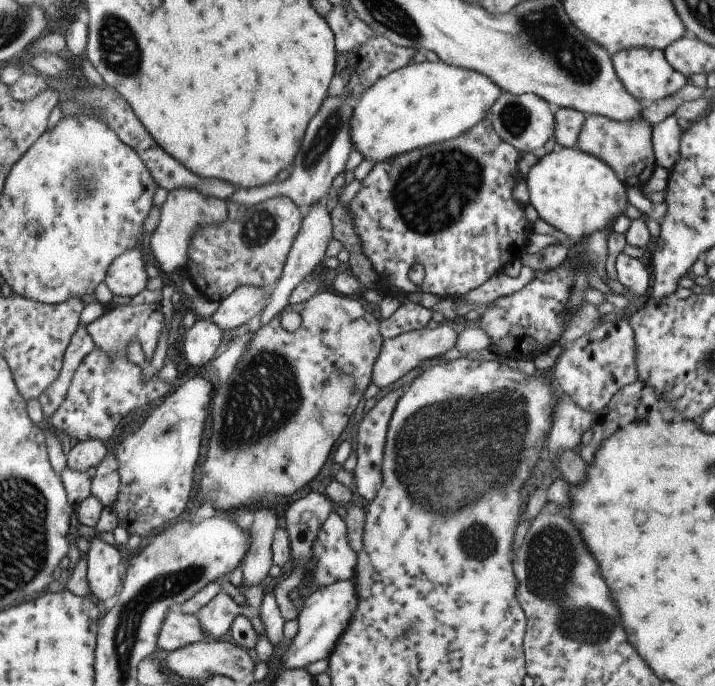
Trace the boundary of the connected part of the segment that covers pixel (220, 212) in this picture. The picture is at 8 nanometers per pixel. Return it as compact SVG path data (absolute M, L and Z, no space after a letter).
M175 188L168 191L164 202L160 205L159 222L155 229L149 234L149 246L153 258L157 260L161 272L165 274L174 273L177 268L185 269L187 264L187 246L191 240L191 234L195 232L197 226L203 224L219 224L228 218L226 213L226 202L213 198L213 196L203 196L197 190L191 188Z

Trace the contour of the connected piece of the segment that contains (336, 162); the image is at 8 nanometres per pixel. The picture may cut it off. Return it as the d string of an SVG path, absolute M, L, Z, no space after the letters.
M351 94L326 96L321 106L319 106L317 114L307 124L305 138L303 138L303 142L301 142L300 148L293 158L289 176L281 182L274 181L261 187L249 188L249 190L239 188L231 194L229 199L237 202L237 204L249 207L273 196L285 196L302 213L313 204L317 204L323 196L327 196L333 178L344 171L347 156L352 150L353 142L351 142L347 124L351 120L355 100L356 98L353 98Z

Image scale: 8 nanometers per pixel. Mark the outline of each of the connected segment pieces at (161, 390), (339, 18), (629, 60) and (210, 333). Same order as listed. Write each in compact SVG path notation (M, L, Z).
M143 303L136 306L115 305L103 310L102 314L94 318L93 321L85 326L85 332L89 334L93 341L93 350L86 354L79 362L70 379L70 384L66 394L59 404L58 408L50 415L49 422L53 430L65 432L67 436L75 438L77 442L85 442L91 438L97 438L101 442L107 440L115 426L127 417L129 412L137 410L143 404L149 404L157 398L163 398L167 390L174 382L165 384L157 374L149 376L143 382L143 372L141 368L131 363L127 359L127 346L131 341L137 341L140 344L143 358L150 361L155 355L158 338L161 335L163 327L163 315L159 312L159 303Z
M335 6L324 18L334 36L336 54L351 54L355 48L367 42L374 33L357 15L343 6Z
M627 48L619 50L610 56L610 61L619 78L625 92L629 96L634 96L644 103L655 102L666 96L671 96L679 92L683 85L689 82L686 76L673 70L670 64L667 64L663 51L657 48Z
M197 318L183 337L183 358L191 366L205 366L215 356L222 331L210 318Z

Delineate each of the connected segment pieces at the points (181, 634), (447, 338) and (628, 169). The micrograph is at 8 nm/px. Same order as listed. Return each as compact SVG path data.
M178 604L171 605L165 612L165 618L159 628L157 647L167 652L173 652L181 646L189 646L193 642L202 642L203 628L196 615L183 614Z
M440 324L440 326L431 329L425 327L412 330L411 332L401 332L399 336L383 341L381 350L379 350L379 354L377 354L375 362L373 362L373 368L371 368L370 382L375 384L380 390L391 386L395 380L405 376L409 370L413 370L421 362L441 356L441 354L453 348L457 335L451 326Z
M586 115L577 135L576 147L607 164L624 187L641 190L656 167L650 139L651 127L643 120L621 122L601 115Z

